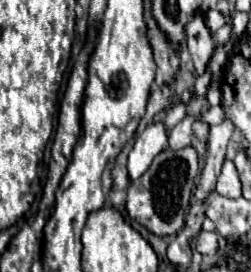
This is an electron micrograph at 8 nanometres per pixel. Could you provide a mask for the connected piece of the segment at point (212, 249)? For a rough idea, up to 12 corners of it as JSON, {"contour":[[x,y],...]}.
{"contour":[[200,232],[194,248],[206,256],[216,254],[220,242],[214,232]]}

